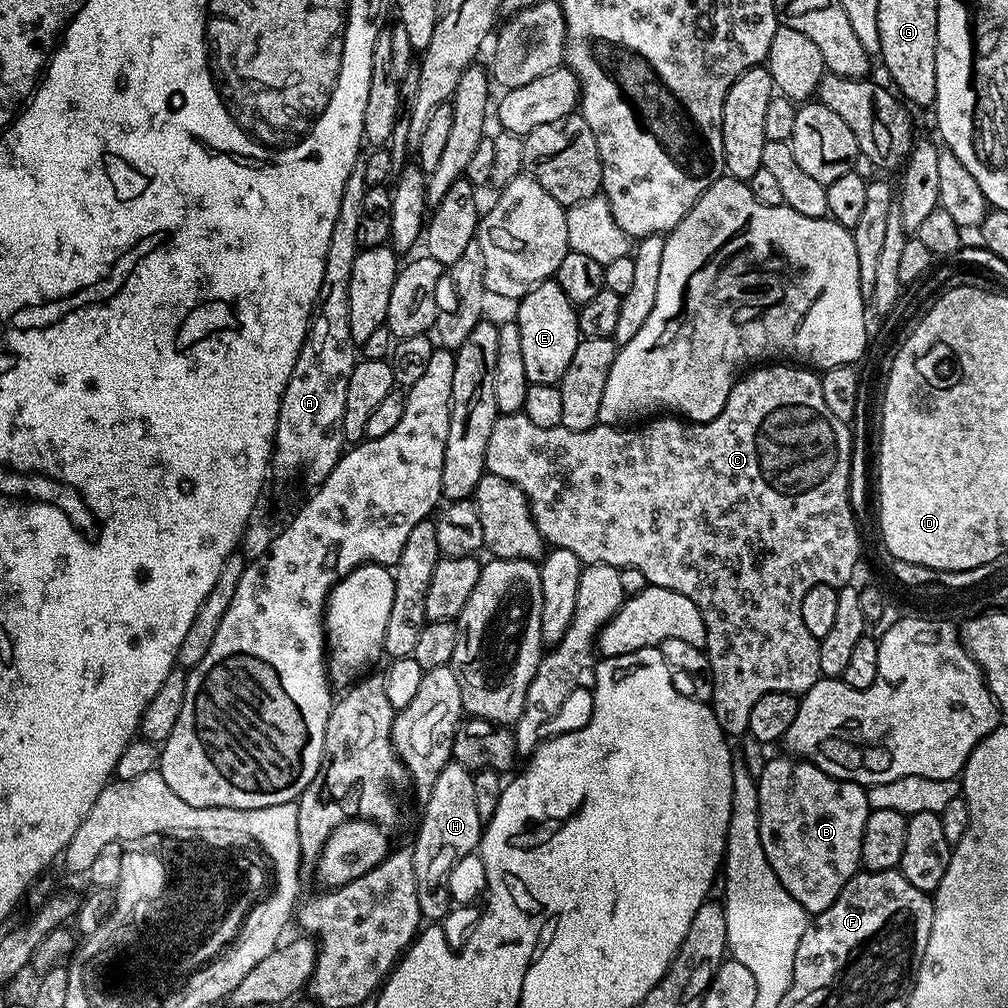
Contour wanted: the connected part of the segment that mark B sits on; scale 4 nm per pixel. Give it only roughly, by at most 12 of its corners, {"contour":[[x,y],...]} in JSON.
{"contour":[[783,755],[758,772],[762,849],[809,914],[861,867],[865,785]]}

